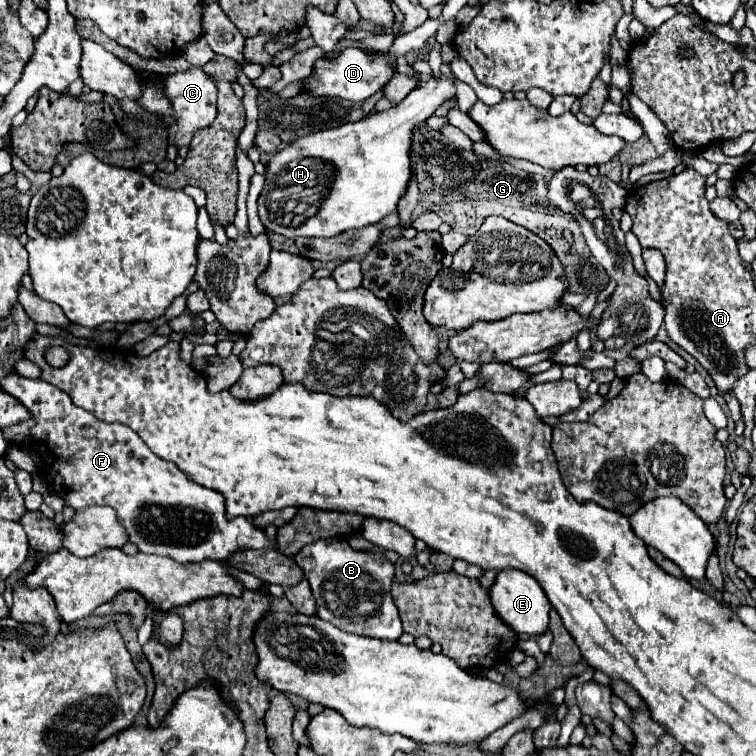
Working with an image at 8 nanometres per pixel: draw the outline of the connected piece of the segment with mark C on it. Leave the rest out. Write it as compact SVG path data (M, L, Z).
M194 66L188 72L178 72L172 76L160 76L160 80L166 84L166 94L172 98L172 108L178 114L178 122L168 126L170 144L174 146L188 146L192 140L192 132L212 124L216 118L216 86L210 76L202 72L202 68Z

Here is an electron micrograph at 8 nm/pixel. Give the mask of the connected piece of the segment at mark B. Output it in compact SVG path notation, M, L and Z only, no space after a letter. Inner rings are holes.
M328 538L306 544L294 560L310 582L318 618L358 636L398 640L404 634L398 608L390 594L394 564L384 556L380 546L372 546L370 550L354 550L346 540Z

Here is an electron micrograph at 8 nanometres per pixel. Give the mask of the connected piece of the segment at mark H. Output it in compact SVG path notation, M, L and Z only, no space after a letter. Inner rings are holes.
M454 74L432 76L430 80L416 86L398 106L386 112L374 112L358 122L348 122L332 130L320 130L308 134L308 138L298 138L296 142L282 146L266 162L266 184L258 196L258 216L268 232L276 232L284 238L296 240L298 236L324 236L332 238L350 228L362 228L368 224L378 224L384 216L396 210L408 180L410 180L410 150L412 150L412 128L434 114L434 110L446 100L456 96ZM270 198L282 198L276 206L268 208Z

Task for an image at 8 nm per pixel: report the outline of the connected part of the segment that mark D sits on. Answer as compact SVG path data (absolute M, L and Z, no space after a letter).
M344 48L336 58L318 58L312 74L302 80L302 90L312 96L338 96L352 102L364 102L376 94L392 78L392 74L394 68L384 56L368 56L360 48Z

